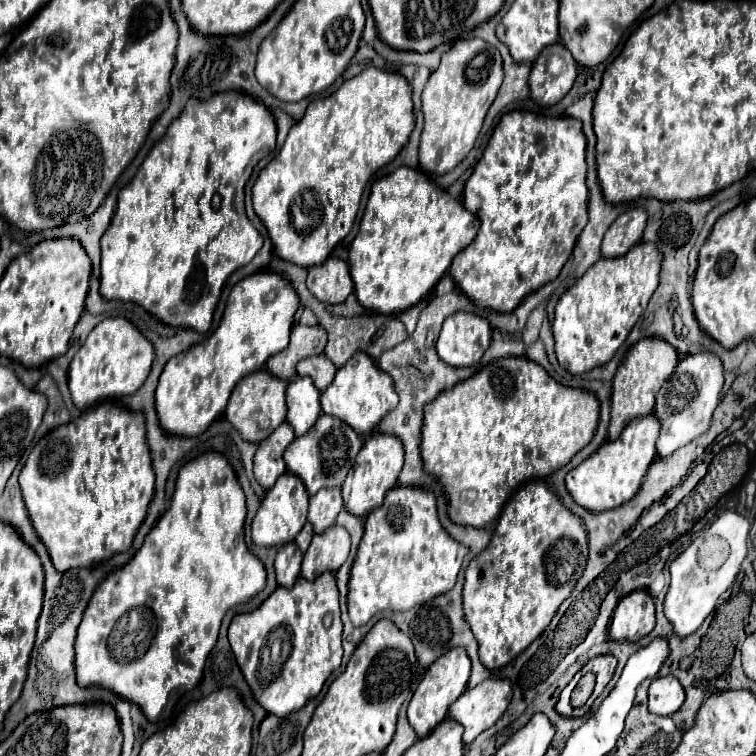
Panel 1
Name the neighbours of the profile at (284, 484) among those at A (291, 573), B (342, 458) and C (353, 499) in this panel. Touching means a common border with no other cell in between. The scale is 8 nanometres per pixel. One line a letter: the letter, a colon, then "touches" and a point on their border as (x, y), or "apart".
A: touches (286, 543)
B: touches (301, 481)
C: apart

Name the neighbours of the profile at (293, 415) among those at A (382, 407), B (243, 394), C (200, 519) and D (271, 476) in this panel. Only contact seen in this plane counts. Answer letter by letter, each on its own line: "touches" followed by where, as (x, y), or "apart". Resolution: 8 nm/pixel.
A: touches (320, 402)
B: touches (285, 401)
C: apart
D: touches (292, 427)

